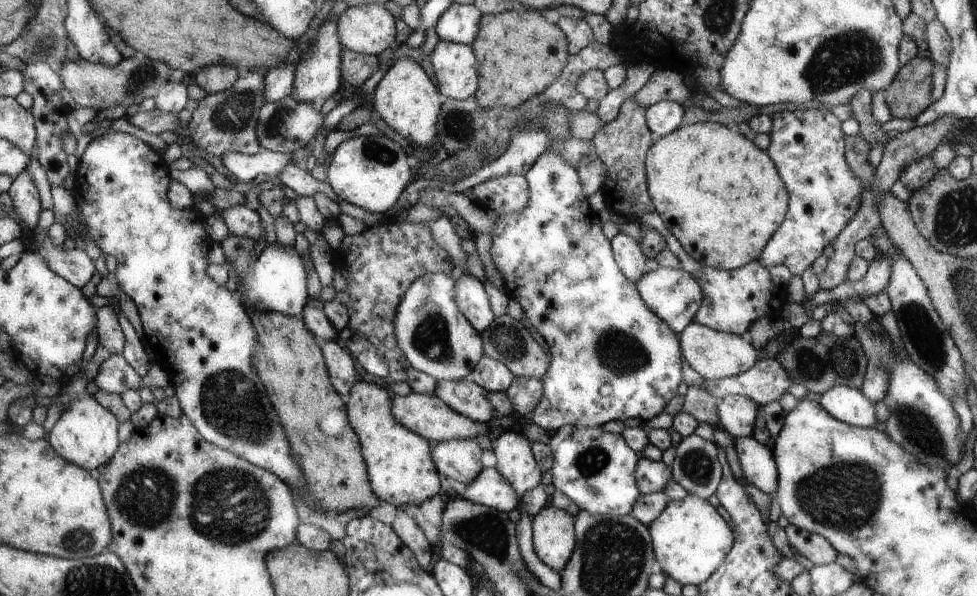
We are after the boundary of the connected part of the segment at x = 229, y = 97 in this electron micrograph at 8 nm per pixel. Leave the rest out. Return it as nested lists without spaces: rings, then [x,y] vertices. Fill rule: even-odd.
[[[256,69],[239,73],[238,80],[228,90],[207,94],[199,100],[189,120],[188,134],[202,150],[220,158],[227,152],[255,155],[265,150],[256,132],[258,111],[266,103],[264,77],[265,74],[261,75]]]

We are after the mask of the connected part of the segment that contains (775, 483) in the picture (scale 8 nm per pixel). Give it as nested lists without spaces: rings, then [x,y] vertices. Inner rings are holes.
[[[738,437],[734,444],[749,484],[768,495],[774,494],[779,488],[779,473],[771,447],[754,437]]]

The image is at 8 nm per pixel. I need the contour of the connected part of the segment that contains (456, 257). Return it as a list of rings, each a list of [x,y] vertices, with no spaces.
[[[446,214],[439,216],[436,220],[425,224],[430,230],[434,240],[452,257],[457,272],[470,273],[465,264],[463,248],[460,247],[461,236],[454,230],[450,217]]]

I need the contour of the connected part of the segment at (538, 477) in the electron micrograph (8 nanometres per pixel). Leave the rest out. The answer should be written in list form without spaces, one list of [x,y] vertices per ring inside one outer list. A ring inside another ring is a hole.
[[[508,431],[500,435],[494,442],[493,452],[491,454],[493,465],[504,475],[508,482],[512,483],[516,492],[519,494],[520,505],[521,498],[526,492],[532,488],[536,488],[541,483],[543,470],[540,468],[538,462],[536,462],[533,450],[532,442],[527,435],[518,431]]]

